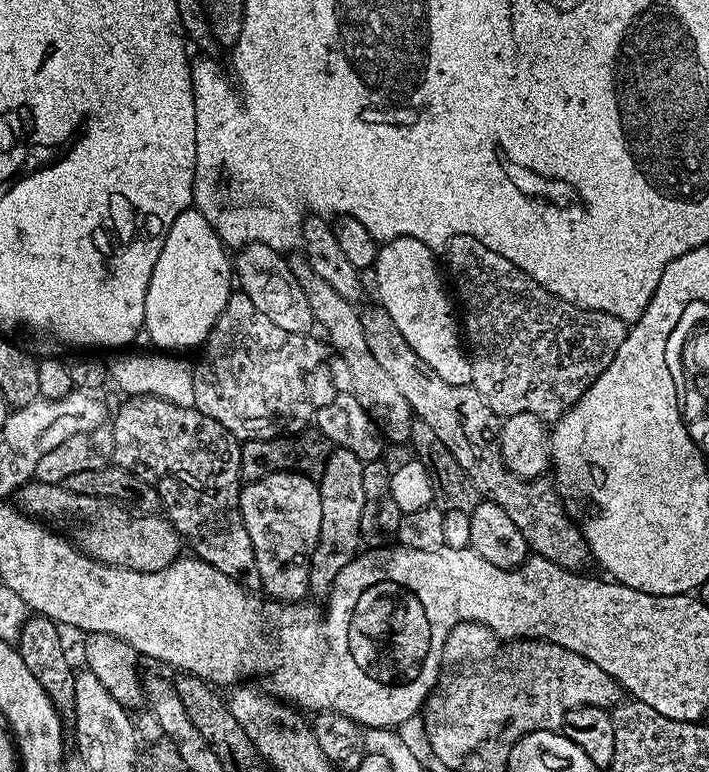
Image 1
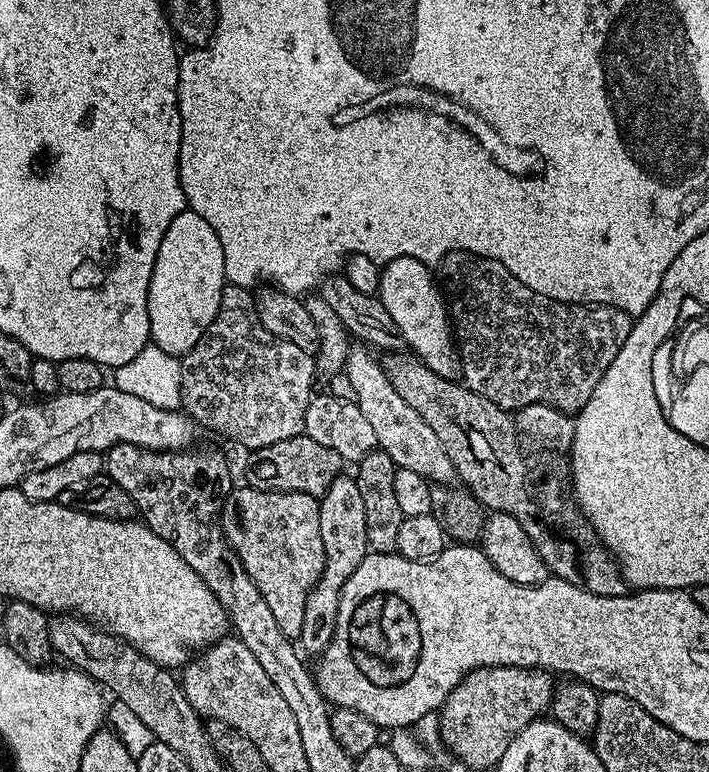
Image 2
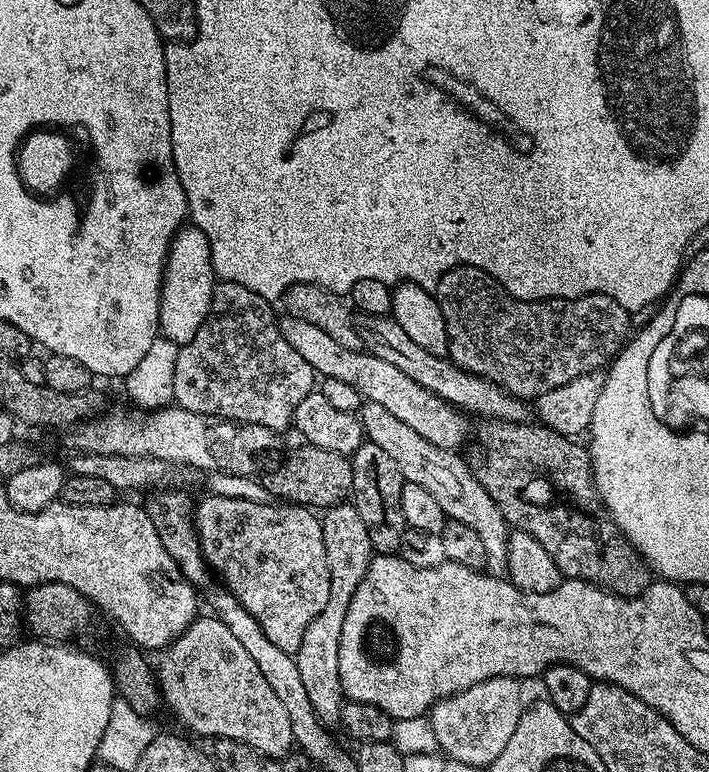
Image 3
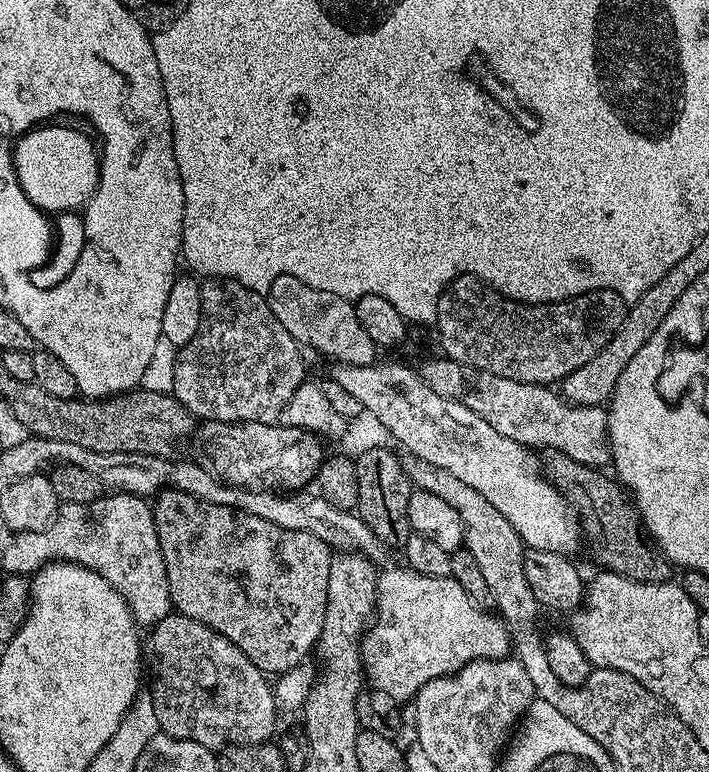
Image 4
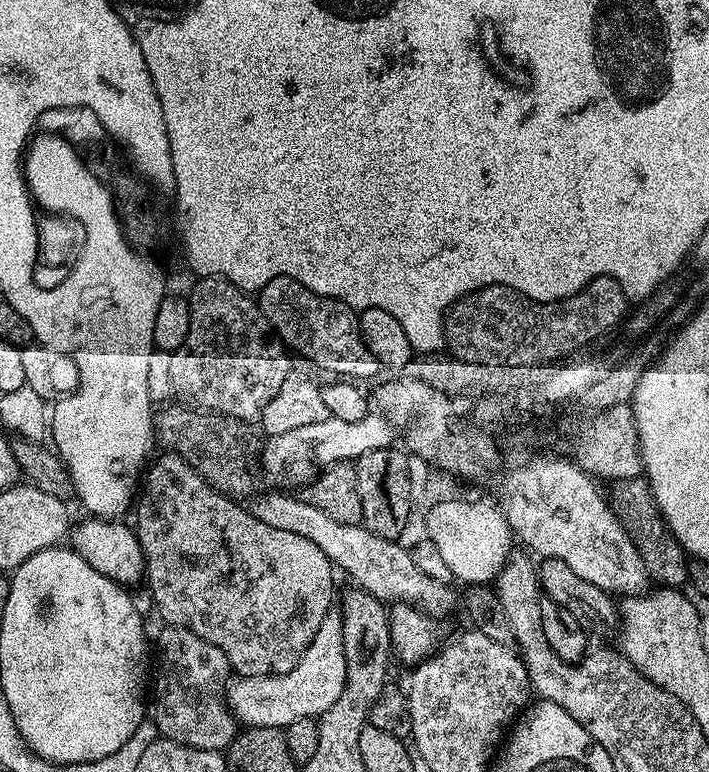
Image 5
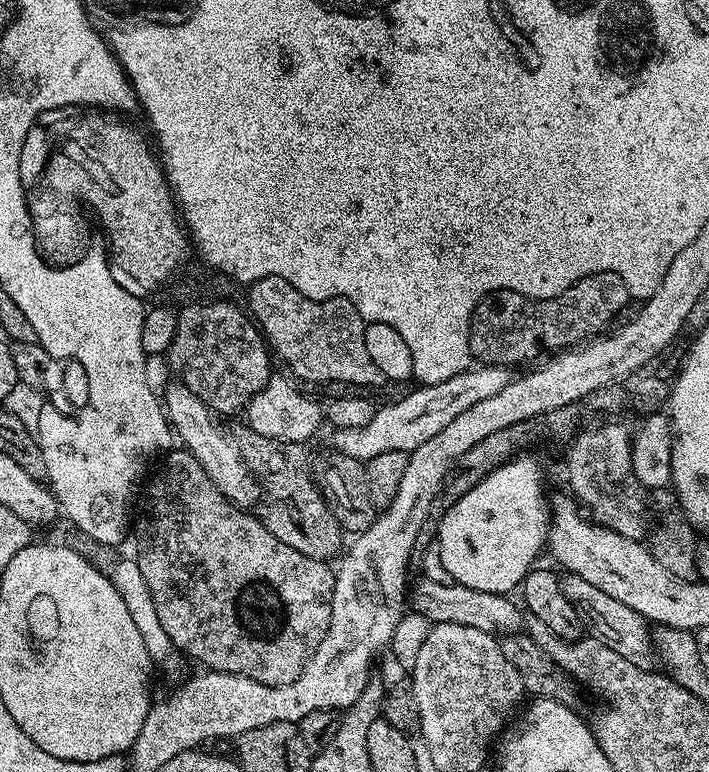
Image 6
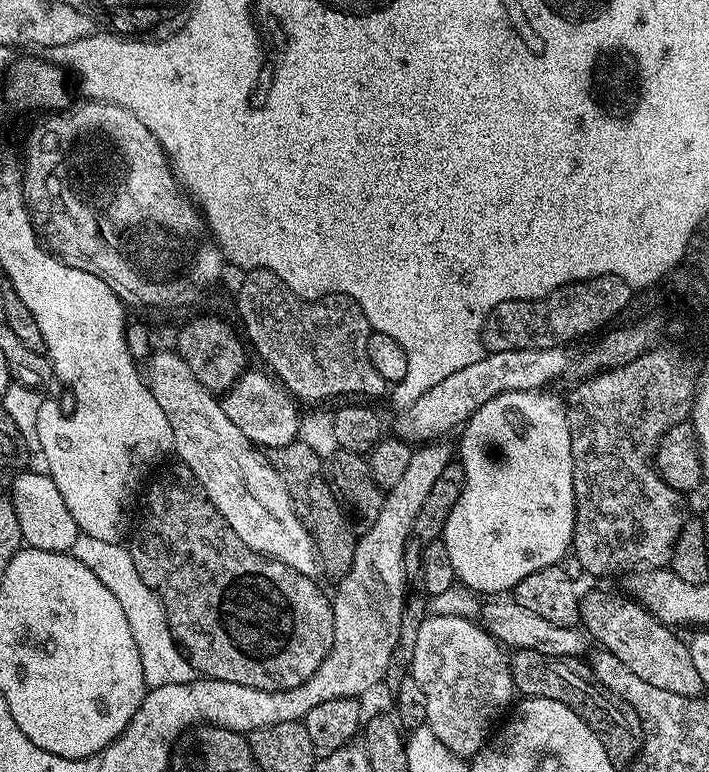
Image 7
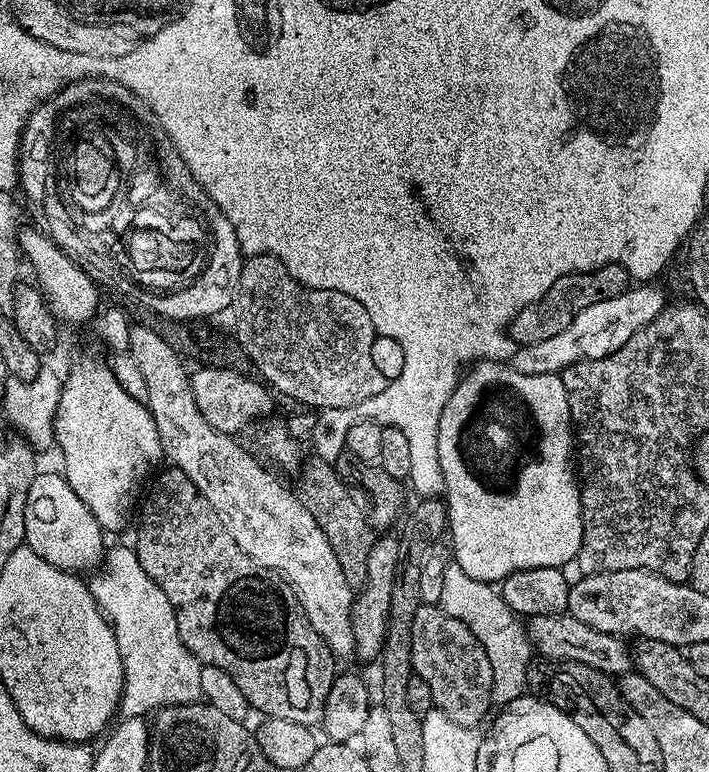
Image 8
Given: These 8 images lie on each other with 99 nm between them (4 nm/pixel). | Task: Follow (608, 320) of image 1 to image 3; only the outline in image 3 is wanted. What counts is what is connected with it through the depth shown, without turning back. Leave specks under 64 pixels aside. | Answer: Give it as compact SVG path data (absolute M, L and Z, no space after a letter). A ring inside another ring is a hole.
M475 264L449 268L440 280L435 281L434 295L446 322L448 359L462 370L494 382L525 402L535 401L536 397L546 394L546 390L554 390L554 386L566 386L566 382L582 374L601 371L630 336L629 309L618 303L614 296L594 290L588 296L571 298L521 298L512 295L493 273L483 272Z

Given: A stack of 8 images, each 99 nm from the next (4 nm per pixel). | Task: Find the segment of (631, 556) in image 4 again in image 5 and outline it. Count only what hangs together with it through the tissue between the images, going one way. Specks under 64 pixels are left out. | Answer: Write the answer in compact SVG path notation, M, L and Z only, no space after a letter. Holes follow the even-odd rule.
M647 479L617 480L611 485L611 488L612 513L620 520L620 525L628 531L628 537L636 543L636 548L640 552L649 577L660 586L679 589L681 586L687 585L690 557L684 547L672 537L668 523L664 520L664 513L657 506Z

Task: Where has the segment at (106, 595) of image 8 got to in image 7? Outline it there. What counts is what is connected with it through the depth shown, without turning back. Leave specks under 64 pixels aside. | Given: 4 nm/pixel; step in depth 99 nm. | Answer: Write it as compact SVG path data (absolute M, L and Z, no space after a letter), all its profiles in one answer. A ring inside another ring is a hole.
M77 535L70 554L82 562L94 574L98 574L98 582L118 598L122 610L126 613L126 622L130 622L130 634L134 634L134 642L138 645L138 658L142 658L142 674L145 685L149 689L158 686L174 686L190 684L194 679L192 663L177 644L170 626L166 622L166 610L154 590L142 582L138 570L134 570L134 558L131 551L123 543L101 542L98 538Z

